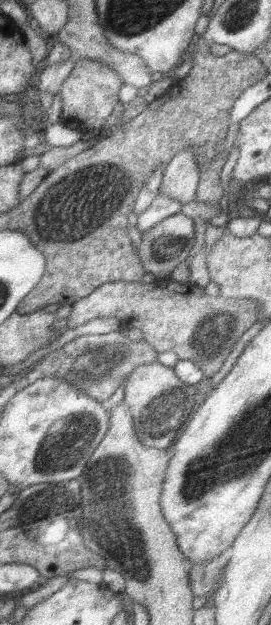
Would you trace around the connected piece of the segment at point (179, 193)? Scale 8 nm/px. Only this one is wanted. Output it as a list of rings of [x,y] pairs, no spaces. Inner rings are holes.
[[[190,151],[178,153],[172,157],[172,163],[164,171],[160,193],[164,197],[178,201],[182,207],[186,203],[192,203],[196,197],[196,187],[200,183],[200,169],[194,161],[194,155]]]

